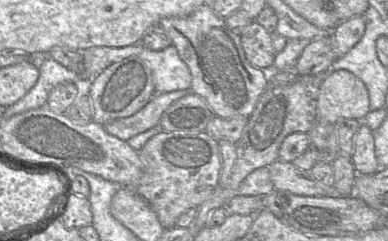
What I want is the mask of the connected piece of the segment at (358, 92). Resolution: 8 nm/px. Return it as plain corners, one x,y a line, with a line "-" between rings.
340,69
322,80
317,100
317,122
335,124
342,118
362,121
369,112
368,90
356,75

